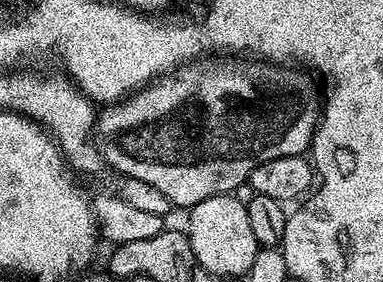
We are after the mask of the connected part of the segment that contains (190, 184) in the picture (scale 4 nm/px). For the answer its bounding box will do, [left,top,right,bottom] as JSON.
[96,58,319,210]

